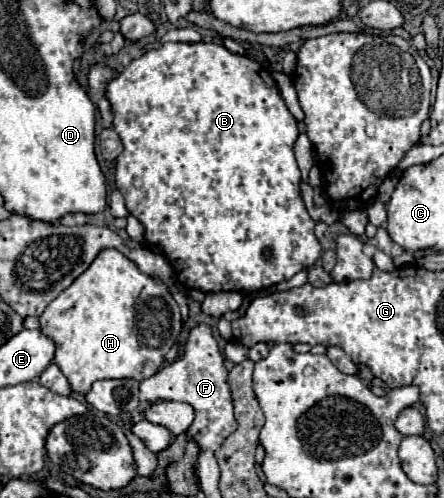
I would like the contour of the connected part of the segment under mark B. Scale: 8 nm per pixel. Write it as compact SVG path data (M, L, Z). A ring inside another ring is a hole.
M166 42L156 50L142 54L132 60L128 68L124 68L110 84L106 92L112 110L114 110L114 130L120 134L124 152L116 158L116 186L126 200L126 208L132 216L140 220L144 226L144 242L148 246L160 246L160 252L166 256L170 266L176 272L178 282L184 288L196 288L204 294L208 292L252 292L260 288L268 288L290 280L296 272L310 268L322 256L322 244L314 234L314 220L310 218L302 196L300 196L300 170L294 158L294 142L298 138L298 122L288 112L284 100L280 98L278 86L268 70L264 70L258 62L248 56L232 54L222 44L186 44L186 42Z

